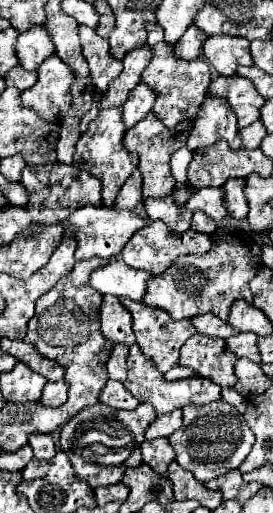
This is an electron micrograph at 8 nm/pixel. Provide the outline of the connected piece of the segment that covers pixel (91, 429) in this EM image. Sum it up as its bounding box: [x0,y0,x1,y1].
[61,404,155,488]

